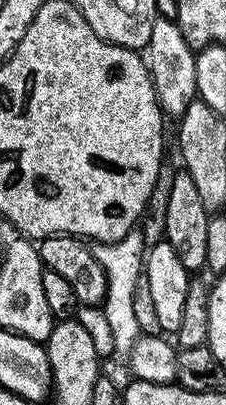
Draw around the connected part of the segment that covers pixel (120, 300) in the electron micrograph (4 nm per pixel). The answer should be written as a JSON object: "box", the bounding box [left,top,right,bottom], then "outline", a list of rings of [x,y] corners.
{"box":[89,230,146,357],"outline":[[[133,230],[120,240],[93,241],[89,248],[107,278],[107,297],[104,299],[102,311],[104,311],[108,332],[112,336],[112,346],[118,355],[129,357],[142,335],[136,312],[136,292],[138,282],[141,283],[142,280],[143,261],[146,255],[142,235],[139,231]]]}

